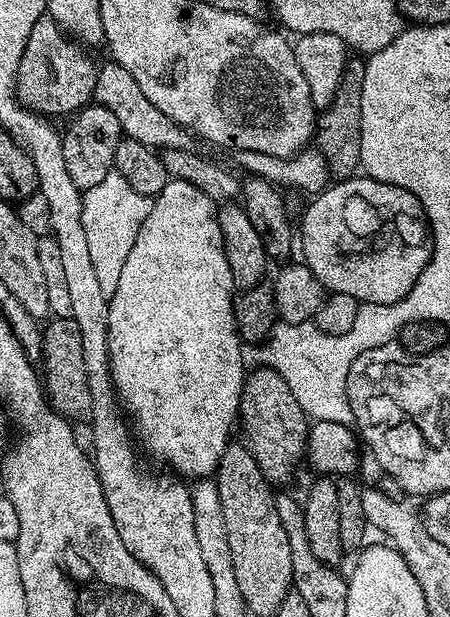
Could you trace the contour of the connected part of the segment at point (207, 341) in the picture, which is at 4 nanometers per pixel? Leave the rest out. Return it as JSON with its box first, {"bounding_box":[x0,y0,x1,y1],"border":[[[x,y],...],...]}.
{"bounding_box":[109,179,247,480],"border":[[[181,179],[170,180],[152,199],[149,211],[147,212],[147,220],[143,220],[143,224],[139,228],[139,236],[135,236],[135,244],[131,248],[131,252],[128,254],[126,262],[123,264],[123,273],[119,275],[119,284],[115,288],[113,295],[109,298],[109,367],[111,368],[111,372],[115,376],[115,381],[117,383],[117,396],[121,399],[124,409],[127,411],[128,417],[131,419],[132,425],[135,427],[135,434],[139,439],[140,445],[144,447],[144,449],[146,446],[155,457],[162,458],[165,462],[170,462],[170,464],[173,465],[173,467],[171,467],[172,473],[185,480],[208,479],[210,475],[216,471],[217,467],[220,466],[221,457],[223,456],[225,447],[230,445],[231,442],[229,433],[232,432],[233,426],[235,430],[235,423],[239,418],[241,393],[245,387],[245,379],[247,377],[247,365],[245,366],[245,358],[241,355],[243,343],[241,341],[241,335],[237,333],[237,321],[233,315],[235,287],[233,284],[233,277],[231,276],[231,268],[227,264],[227,256],[225,255],[225,249],[223,248],[223,236],[221,235],[221,229],[217,223],[217,212],[218,207],[215,205],[215,202],[207,197],[204,192],[195,186],[195,184],[184,182]]]}

